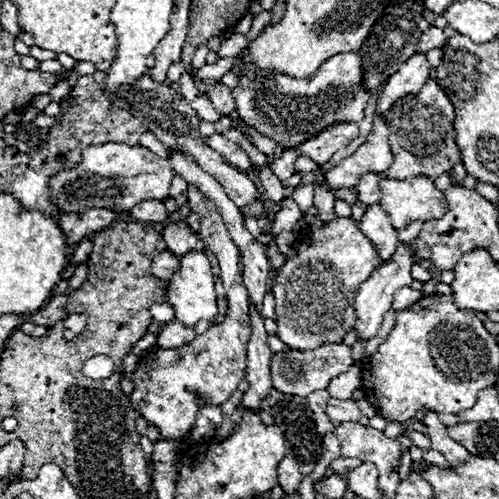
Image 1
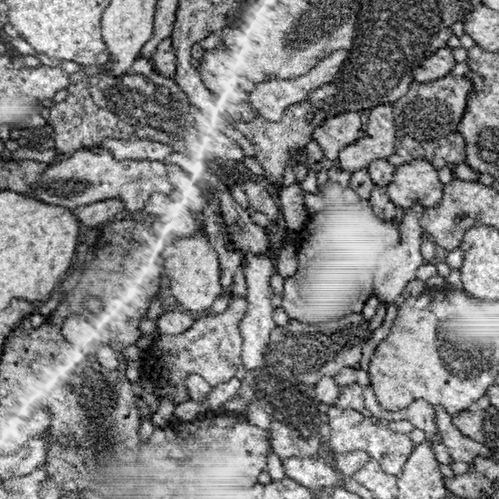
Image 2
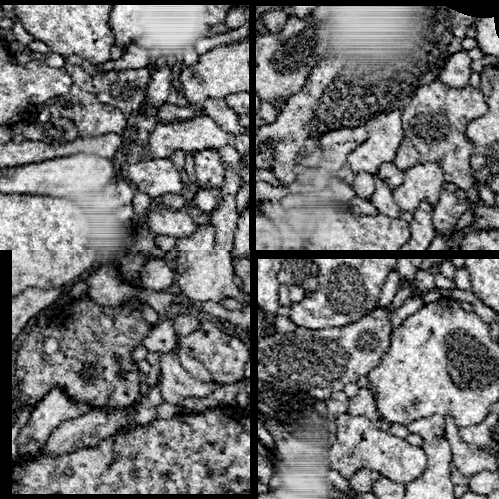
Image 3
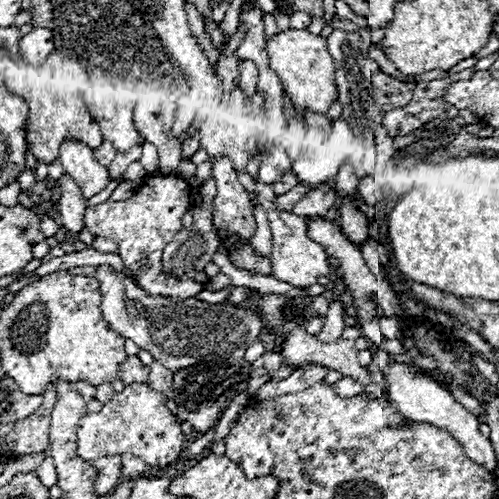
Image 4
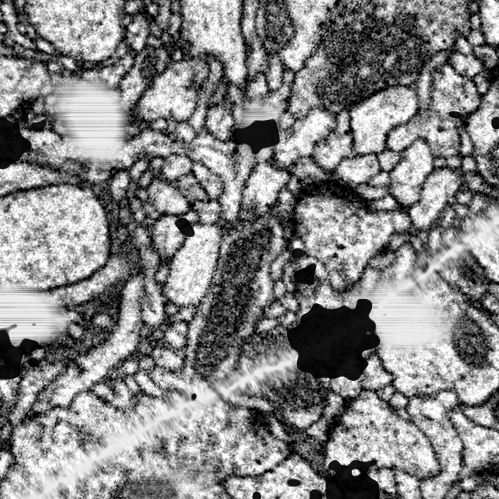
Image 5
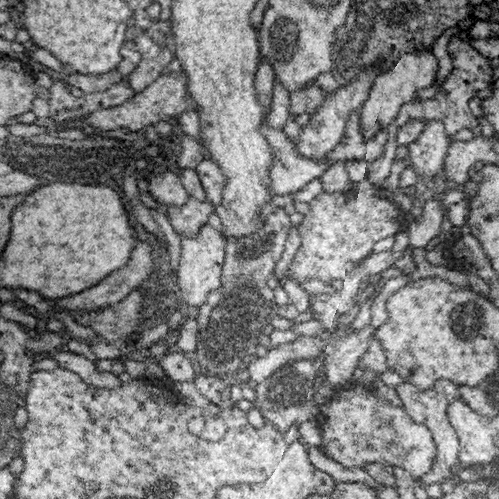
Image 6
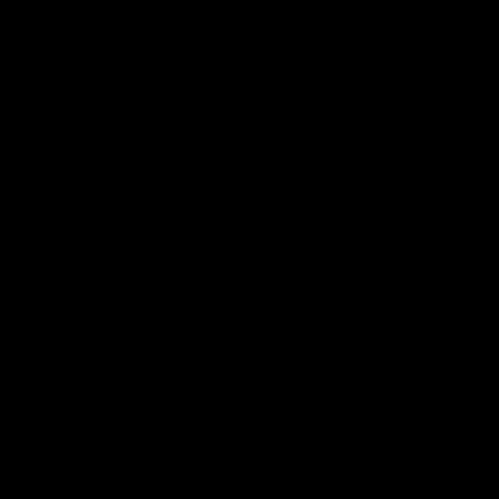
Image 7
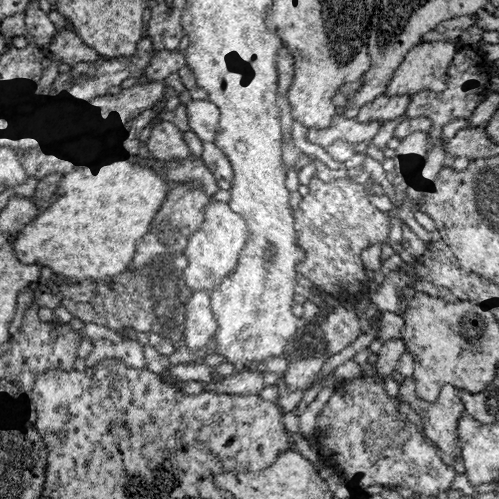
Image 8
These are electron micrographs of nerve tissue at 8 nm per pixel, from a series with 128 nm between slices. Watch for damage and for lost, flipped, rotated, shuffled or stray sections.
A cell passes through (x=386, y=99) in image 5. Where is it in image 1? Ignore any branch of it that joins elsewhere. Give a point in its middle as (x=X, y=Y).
(x=375, y=155)

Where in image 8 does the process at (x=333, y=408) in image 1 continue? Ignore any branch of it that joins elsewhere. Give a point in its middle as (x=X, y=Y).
(x=390, y=356)

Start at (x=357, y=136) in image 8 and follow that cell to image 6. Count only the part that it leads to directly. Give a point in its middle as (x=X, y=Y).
(x=291, y=172)

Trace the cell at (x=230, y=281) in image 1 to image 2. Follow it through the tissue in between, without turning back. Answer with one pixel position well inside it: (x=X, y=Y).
(x=213, y=347)

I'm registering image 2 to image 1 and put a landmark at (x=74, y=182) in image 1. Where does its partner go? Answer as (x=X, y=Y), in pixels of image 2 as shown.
(x=73, y=184)

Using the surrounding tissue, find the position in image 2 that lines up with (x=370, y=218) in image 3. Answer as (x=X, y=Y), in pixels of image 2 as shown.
(x=368, y=206)

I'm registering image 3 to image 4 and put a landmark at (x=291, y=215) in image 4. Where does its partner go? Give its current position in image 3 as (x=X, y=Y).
(x=198, y=226)

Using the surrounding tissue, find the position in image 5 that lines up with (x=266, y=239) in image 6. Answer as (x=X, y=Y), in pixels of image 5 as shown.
(x=264, y=231)

